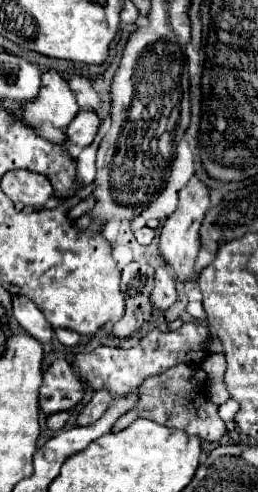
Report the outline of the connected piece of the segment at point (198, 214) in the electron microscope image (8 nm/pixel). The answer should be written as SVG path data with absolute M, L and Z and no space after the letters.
M193 175L189 179L189 183L179 191L179 207L175 209L173 215L167 217L163 229L161 229L161 237L159 237L159 253L165 259L165 263L171 267L173 275L177 281L191 281L197 275L197 267L195 267L195 259L199 253L199 225L209 209L211 197L209 197L209 187L197 177Z

